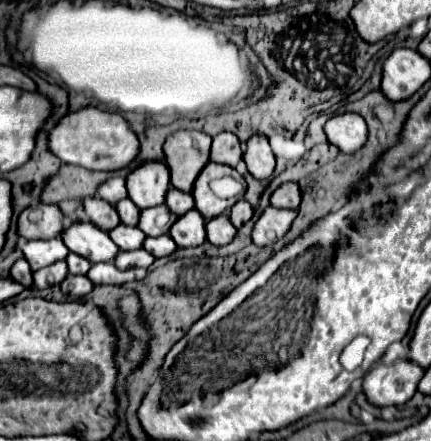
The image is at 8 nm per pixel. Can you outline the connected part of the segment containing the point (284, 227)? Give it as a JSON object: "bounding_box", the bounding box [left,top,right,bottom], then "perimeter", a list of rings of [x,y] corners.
{"bounding_box":[253,206,297,246],"perimeter":[[[267,206],[261,218],[255,222],[253,242],[257,246],[271,246],[277,240],[281,240],[289,232],[289,226],[293,224],[293,218],[297,216],[295,212],[297,210],[281,210],[281,208]]]}

